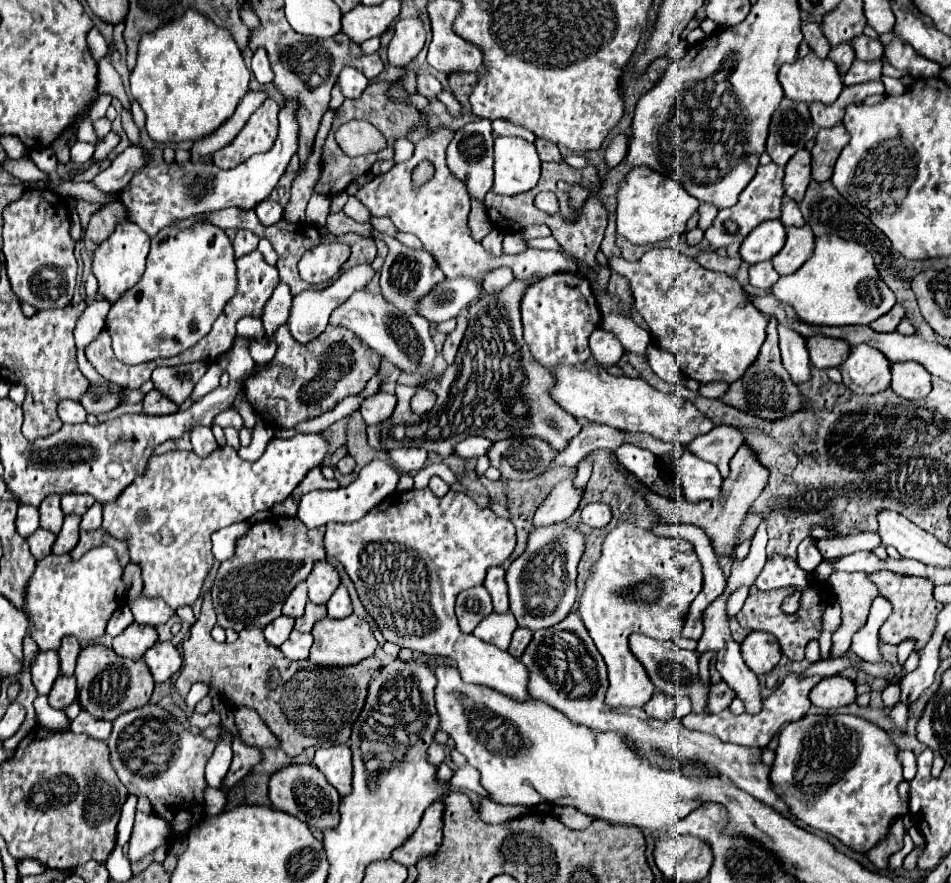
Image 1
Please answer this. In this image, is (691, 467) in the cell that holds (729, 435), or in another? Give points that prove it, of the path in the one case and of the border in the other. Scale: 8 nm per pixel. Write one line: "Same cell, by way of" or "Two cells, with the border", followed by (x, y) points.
Two cells, with the border (684, 451), (690, 452), (693, 456), (696, 456), (697, 458), (704, 460), (705, 462), (714, 464), (719, 469), (720, 475), (724, 478), (724, 480)

